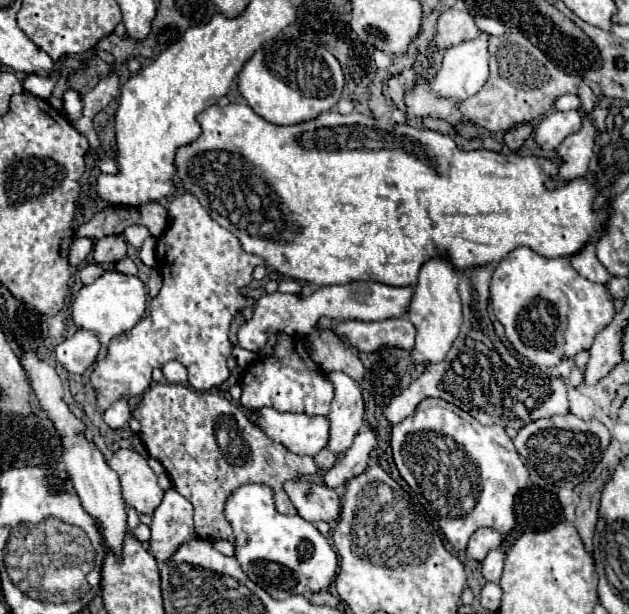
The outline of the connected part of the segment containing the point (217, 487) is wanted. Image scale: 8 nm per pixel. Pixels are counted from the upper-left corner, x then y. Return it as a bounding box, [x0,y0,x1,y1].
[133,383,317,541]

